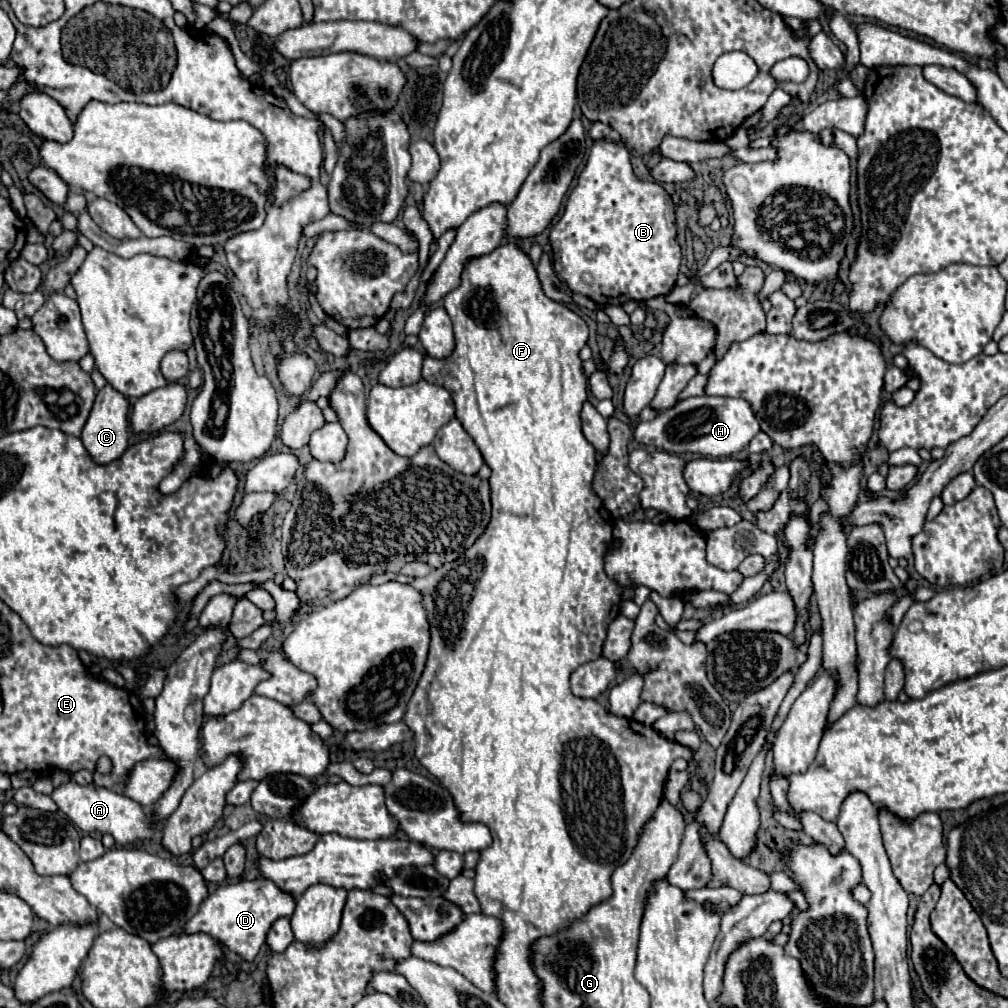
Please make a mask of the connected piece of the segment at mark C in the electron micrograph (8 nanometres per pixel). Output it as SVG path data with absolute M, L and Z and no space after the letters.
M106 384L98 394L96 394L96 402L94 408L88 416L88 422L82 430L82 444L88 450L88 454L92 456L92 460L100 466L106 466L114 460L118 460L126 448L128 448L128 438L130 438L130 430L128 430L128 400L116 392L110 384Z

